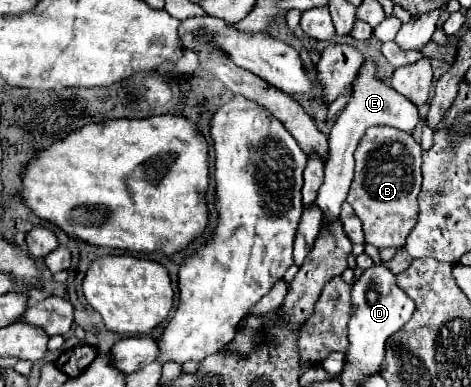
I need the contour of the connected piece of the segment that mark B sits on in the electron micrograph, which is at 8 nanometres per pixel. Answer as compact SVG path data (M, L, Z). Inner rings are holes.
M372 126L360 138L354 152L354 180L346 202L354 208L364 226L366 242L376 248L402 248L418 222L418 192L422 148L412 134L390 126Z

